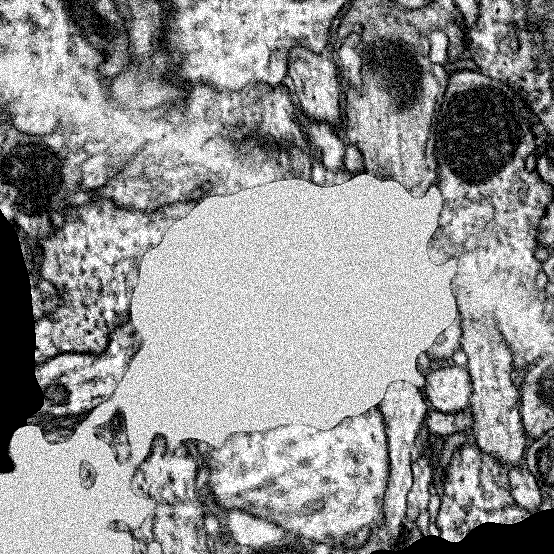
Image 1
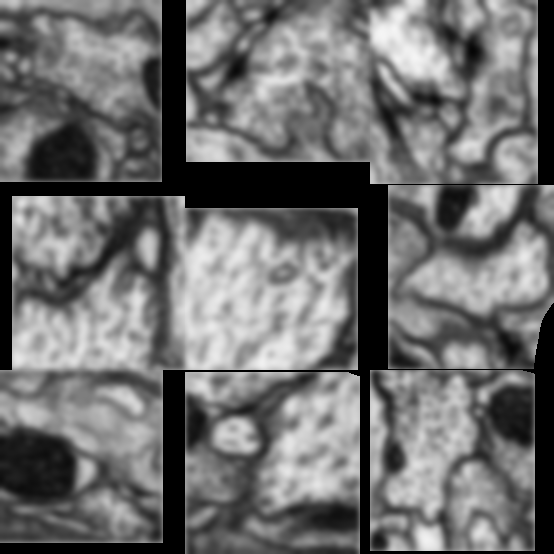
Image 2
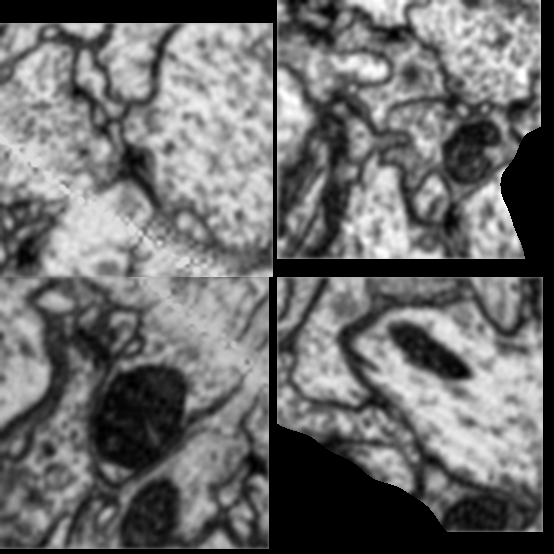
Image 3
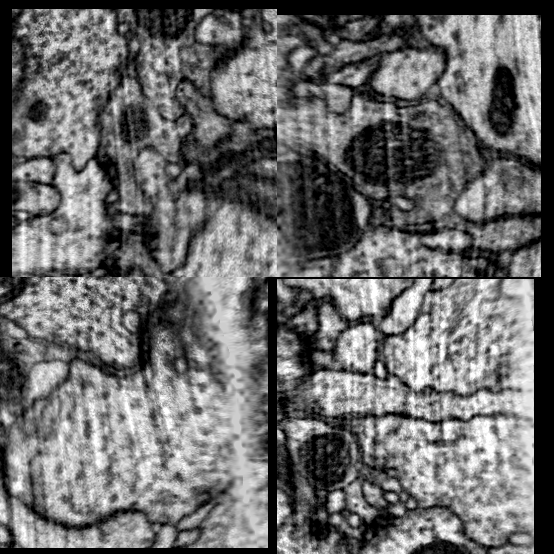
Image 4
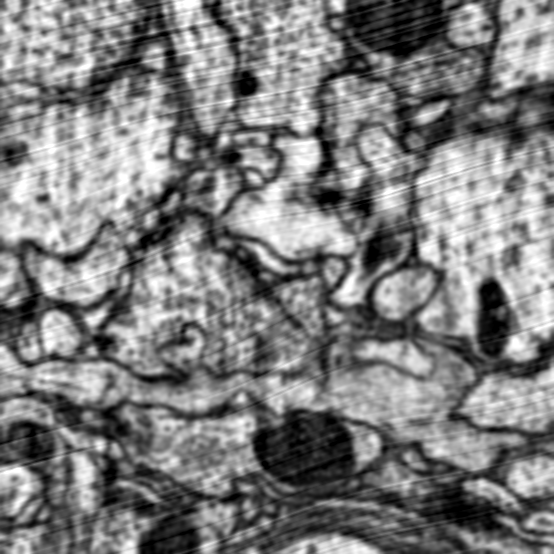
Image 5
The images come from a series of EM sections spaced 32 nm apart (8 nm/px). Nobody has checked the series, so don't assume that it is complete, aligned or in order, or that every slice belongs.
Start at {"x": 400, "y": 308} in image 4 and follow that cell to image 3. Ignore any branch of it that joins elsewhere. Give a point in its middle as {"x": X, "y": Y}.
{"x": 89, "y": 76}

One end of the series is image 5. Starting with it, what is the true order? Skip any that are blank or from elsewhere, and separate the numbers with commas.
5, 2, 1, 3, 4

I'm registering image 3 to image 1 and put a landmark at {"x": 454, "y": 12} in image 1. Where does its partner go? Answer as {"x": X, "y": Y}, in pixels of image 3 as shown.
{"x": 73, "y": 537}

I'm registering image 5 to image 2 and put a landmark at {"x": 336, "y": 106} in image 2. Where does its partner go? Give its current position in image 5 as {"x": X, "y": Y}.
{"x": 208, "y": 333}

